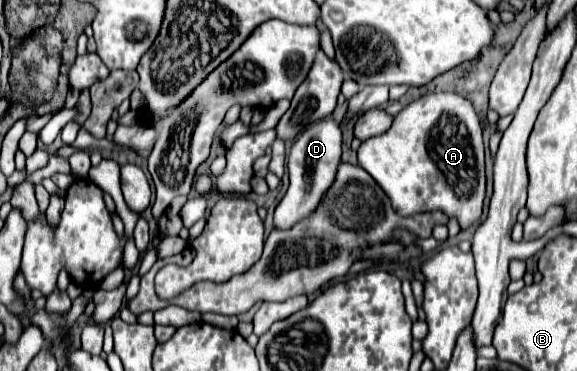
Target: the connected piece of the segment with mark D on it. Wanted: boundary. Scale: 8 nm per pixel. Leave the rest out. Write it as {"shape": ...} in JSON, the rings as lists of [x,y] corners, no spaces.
{"shape":[[[324,119],[316,121],[314,125],[306,127],[296,141],[288,149],[288,173],[290,173],[290,187],[284,195],[284,199],[278,203],[274,211],[274,227],[288,229],[290,225],[298,223],[300,219],[308,217],[316,205],[320,203],[324,191],[332,185],[338,163],[340,163],[340,149],[342,145],[342,133],[340,125],[334,119]]]}

